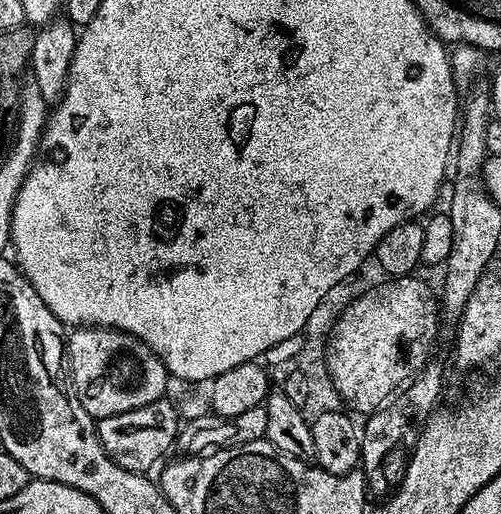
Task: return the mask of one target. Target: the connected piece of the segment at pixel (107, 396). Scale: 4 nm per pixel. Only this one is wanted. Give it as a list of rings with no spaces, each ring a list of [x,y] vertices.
[[[76,327],[67,334],[68,362],[72,368],[74,391],[78,395],[78,403],[86,407],[86,411],[99,419],[110,415],[122,415],[122,411],[134,411],[138,407],[146,407],[150,403],[161,400],[168,389],[170,374],[162,359],[134,335],[123,333],[120,329],[101,329],[99,327]]]

